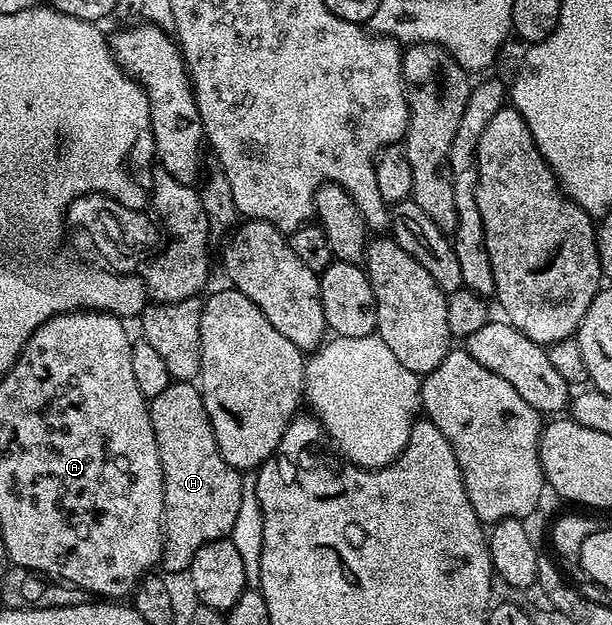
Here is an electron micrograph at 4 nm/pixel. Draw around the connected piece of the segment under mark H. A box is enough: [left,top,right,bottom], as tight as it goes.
[148,382,243,573]

